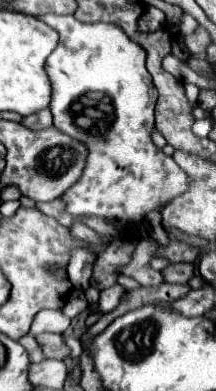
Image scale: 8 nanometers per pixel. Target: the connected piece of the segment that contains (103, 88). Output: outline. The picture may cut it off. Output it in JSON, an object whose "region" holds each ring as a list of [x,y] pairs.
{"region":[[[41,16],[45,24],[59,32],[59,46],[47,58],[45,70],[51,80],[51,114],[53,124],[67,136],[79,140],[87,146],[87,164],[81,178],[63,192],[61,200],[65,202],[65,212],[75,218],[101,218],[113,224],[119,234],[131,238],[129,234],[139,234],[145,228],[145,218],[155,208],[163,208],[175,196],[181,196],[191,186],[191,178],[173,162],[171,156],[165,156],[153,142],[151,130],[153,108],[157,102],[157,92],[151,82],[151,76],[145,68],[145,50],[127,38],[127,34],[115,24],[85,24],[73,16]]]}

